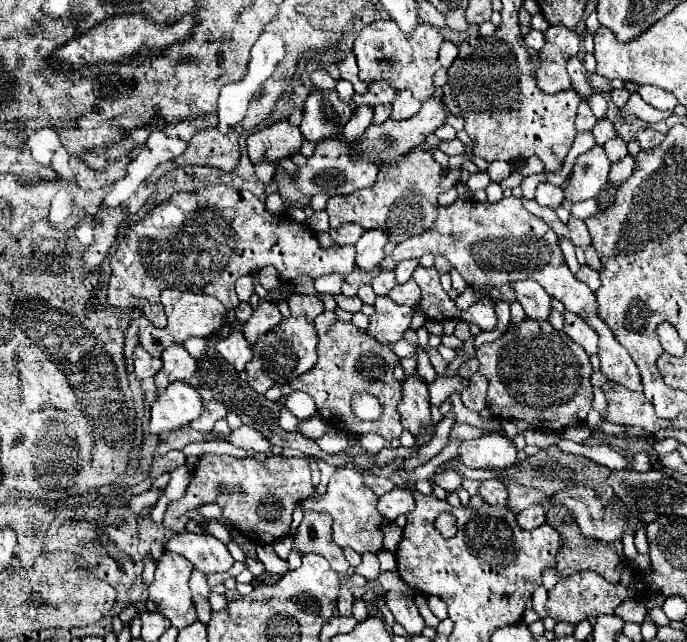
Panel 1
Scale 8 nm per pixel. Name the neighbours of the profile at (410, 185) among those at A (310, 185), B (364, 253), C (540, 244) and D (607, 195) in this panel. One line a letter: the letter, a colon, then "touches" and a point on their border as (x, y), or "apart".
A: touches (357, 190)
B: touches (379, 230)
C: touches (424, 230)
D: apart

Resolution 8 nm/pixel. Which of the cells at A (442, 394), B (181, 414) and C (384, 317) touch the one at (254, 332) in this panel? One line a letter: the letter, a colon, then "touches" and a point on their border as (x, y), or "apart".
A: apart
B: apart
C: apart

